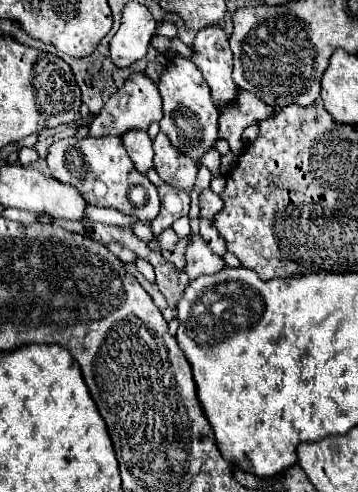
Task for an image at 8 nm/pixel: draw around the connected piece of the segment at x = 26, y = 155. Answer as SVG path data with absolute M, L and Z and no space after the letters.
M22 148L22 150L18 152L18 160L20 160L22 166L32 166L34 162L40 160L40 154L38 154L34 148Z

